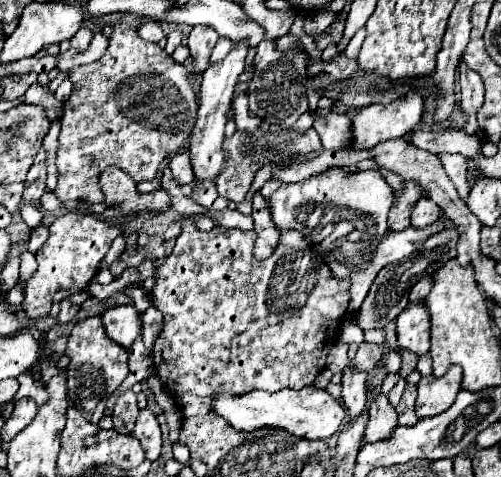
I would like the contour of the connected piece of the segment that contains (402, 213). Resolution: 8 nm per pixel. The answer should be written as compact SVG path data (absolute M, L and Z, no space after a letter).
M404 183L404 191L402 191L402 197L396 201L396 205L390 209L390 215L388 215L388 227L390 231L402 231L406 227L410 227L410 215L412 215L412 209L414 209L414 203L418 201L420 193L410 187L414 183Z

